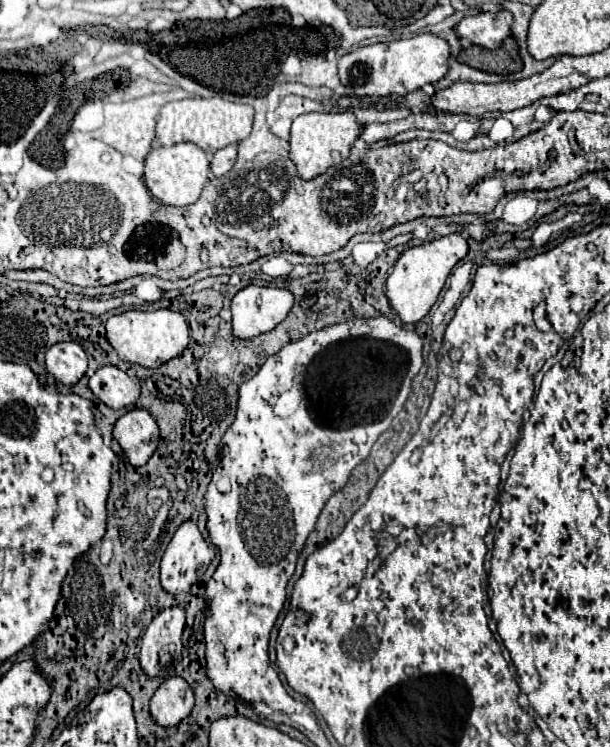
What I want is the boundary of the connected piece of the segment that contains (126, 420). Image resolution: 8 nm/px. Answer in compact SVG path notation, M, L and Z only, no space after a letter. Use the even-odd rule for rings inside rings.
M131 409L117 419L113 437L119 441L129 463L133 467L141 467L157 449L159 429L149 411Z

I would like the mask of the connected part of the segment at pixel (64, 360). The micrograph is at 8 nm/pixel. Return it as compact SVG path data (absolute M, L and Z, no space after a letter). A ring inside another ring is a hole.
M73 341L57 343L47 351L45 367L57 381L73 387L87 371L87 355L81 345Z

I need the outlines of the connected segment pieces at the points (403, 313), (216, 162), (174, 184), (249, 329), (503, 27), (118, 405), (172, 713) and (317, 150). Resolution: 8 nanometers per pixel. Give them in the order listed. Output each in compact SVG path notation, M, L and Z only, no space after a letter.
M451 233L451 235L445 235L445 237L433 239L429 243L411 247L399 257L393 273L387 279L385 295L387 295L391 309L399 315L399 319L403 323L413 325L429 313L429 309L437 301L453 265L457 261L461 261L465 255L467 255L467 239L459 233Z
M229 145L221 151L217 151L211 159L211 171L215 177L223 177L225 173L231 171L231 167L235 165L237 159L237 145Z
M177 143L171 147L157 147L145 161L145 181L153 197L165 205L185 207L199 199L205 183L209 181L209 157L195 143Z
M247 285L231 301L233 337L251 339L275 329L291 311L293 295L279 287Z
M505 9L497 13L481 11L475 17L465 17L455 27L455 31L461 39L469 39L475 45L487 49L497 49L511 35L511 23L513 23L513 15Z
M105 365L89 379L91 391L111 409L123 409L139 399L139 381L113 365Z
M183 677L165 679L151 697L151 717L161 727L179 725L193 709L193 689Z
M353 111L345 113L305 113L293 121L291 127L291 151L289 157L297 165L301 179L315 179L323 175L329 167L345 161L355 139L361 135L363 125L357 123Z

